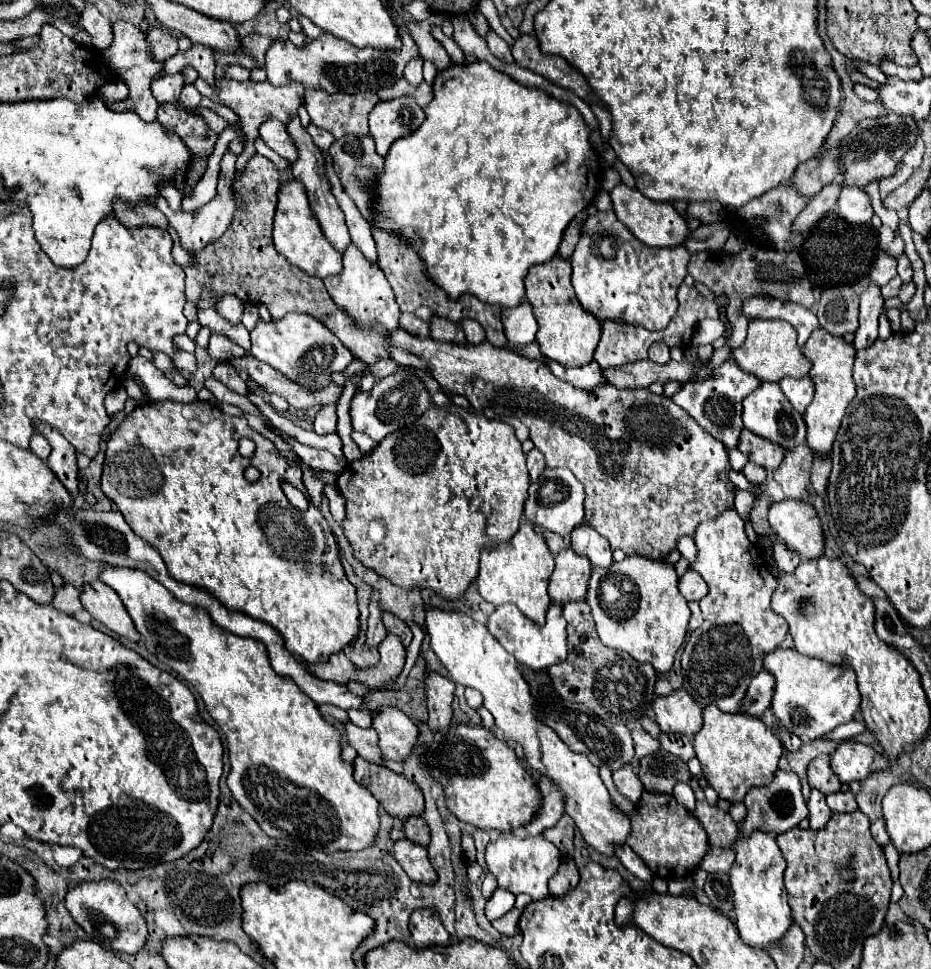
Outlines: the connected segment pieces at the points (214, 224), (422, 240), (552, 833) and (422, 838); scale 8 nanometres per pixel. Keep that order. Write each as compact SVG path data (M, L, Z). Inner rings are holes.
M225 151L225 155L223 155L223 161L221 161L221 173L219 173L219 183L217 183L217 195L207 203L207 205L203 205L203 207L199 207L199 209L195 209L195 211L171 211L169 207L167 207L167 201L163 199L163 197L159 197L157 199L157 203L155 203L155 207L159 209L159 211L163 211L165 213L165 217L169 219L169 223L171 223L171 227L177 231L177 235L179 235L179 241L181 241L181 247L187 251L187 253L197 253L197 251L201 251L203 247L207 247L207 243L211 243L213 239L219 239L225 231L227 231L227 227L229 227L229 223L231 223L231 219L233 219L233 215L235 215L235 193L233 193L233 171L235 171L235 161L237 161L237 157L231 153L231 151Z
M475 61L475 63L461 63L461 65L451 65L443 69L433 83L433 101L425 107L427 119L425 123L409 137L397 139L387 157L385 157L385 169L375 175L375 193L371 197L371 217L373 217L373 227L377 229L387 229L387 233L401 235L409 239L409 247L417 251L419 259L425 265L425 275L443 289L451 299L459 299L461 295L469 293L475 295L477 299L485 303L495 303L501 307L517 307L523 297L525 297L525 287L523 279L527 275L527 269L537 263L545 263L553 259L553 255L559 249L561 235L569 221L583 211L597 195L599 191L599 179L601 179L601 157L591 149L589 145L589 127L585 125L583 117L579 111L571 105L559 103L551 95L547 95L541 89L529 89L519 85L513 77L493 69L485 61Z
M563 815L563 819L551 827L551 829L545 829L543 837L547 841L551 841L553 845L559 847L559 851L565 855L565 857L571 857L573 855L573 831L575 831L575 823L569 815Z
M409 817L407 821L403 821L403 833L409 841L423 845L423 847L427 847L427 843L431 839L429 827L427 827L427 833L425 833L425 821L421 817Z

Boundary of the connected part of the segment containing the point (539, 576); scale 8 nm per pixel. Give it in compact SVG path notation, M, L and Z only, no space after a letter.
M523 521L519 531L515 533L515 537L499 549L503 551L501 555L493 555L493 551L481 553L481 569L479 569L479 577L477 577L477 589L479 589L481 597L485 601L493 603L495 607L513 603L533 623L537 623L537 625L545 623L545 613L551 603L551 599L547 595L547 585L549 585L549 575L553 573L555 563L553 563L553 555L549 553L547 545L545 545L543 535L539 535L533 525Z

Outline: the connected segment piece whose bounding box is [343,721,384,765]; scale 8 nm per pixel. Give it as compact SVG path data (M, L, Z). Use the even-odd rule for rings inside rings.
M347 721L347 723L343 723L343 731L345 731L349 745L357 751L357 755L361 755L363 759L371 761L371 763L384 764L382 753L377 749L377 733L373 727L361 729Z

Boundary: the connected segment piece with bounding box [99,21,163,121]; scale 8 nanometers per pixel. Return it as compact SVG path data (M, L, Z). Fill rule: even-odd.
M115 21L115 23L111 23L111 29L113 29L113 41L111 41L111 45L109 45L107 49L103 49L103 51L99 51L99 53L101 53L103 61L105 61L105 65L113 67L113 75L115 75L117 79L123 79L123 81L127 83L129 95L127 95L127 99L121 101L121 103L110 104L110 102L107 101L105 105L111 111L122 112L129 109L129 111L135 111L143 121L155 121L155 119L157 119L157 107L159 107L159 103L157 103L155 97L151 95L149 85L151 85L151 79L161 73L163 63L157 63L157 61L151 61L151 59L149 59L149 55L147 55L149 45L147 45L147 41L145 41L145 35L143 35L143 31L141 31L139 27L135 27L133 23Z

